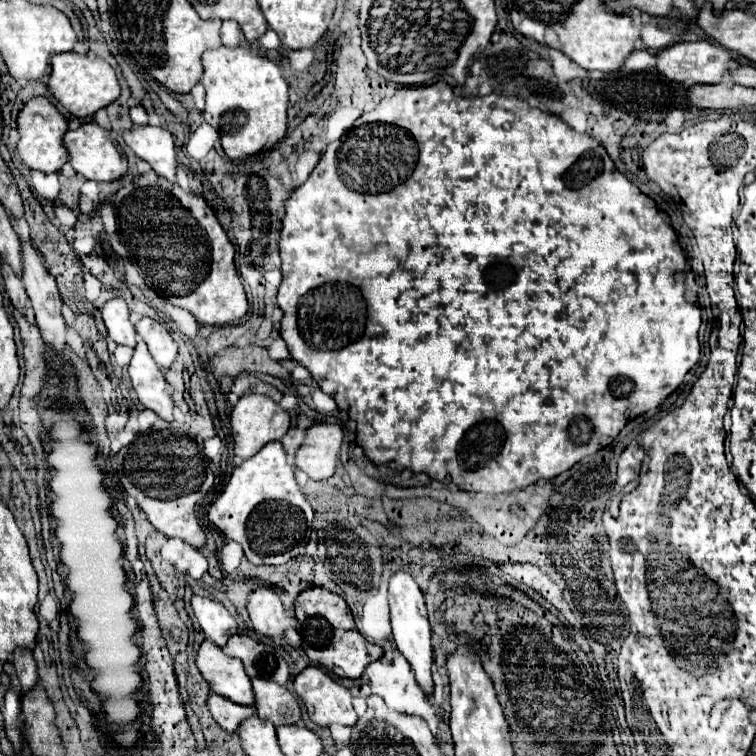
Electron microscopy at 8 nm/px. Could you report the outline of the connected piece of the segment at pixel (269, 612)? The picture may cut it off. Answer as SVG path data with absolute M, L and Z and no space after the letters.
M257 588L249 596L247 610L255 632L267 638L279 640L291 626L291 618L285 614L279 596L271 588Z

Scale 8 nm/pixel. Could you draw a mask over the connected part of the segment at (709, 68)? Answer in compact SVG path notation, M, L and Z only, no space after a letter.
M701 40L701 42L677 42L661 52L657 52L657 70L665 74L669 80L681 84L717 84L729 72L731 64L735 62L733 54L721 48L717 42Z

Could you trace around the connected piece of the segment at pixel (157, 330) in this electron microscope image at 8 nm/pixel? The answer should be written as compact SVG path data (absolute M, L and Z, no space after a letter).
M141 318L135 328L137 334L143 338L143 342L149 346L153 360L161 368L171 368L171 364L177 358L177 344L171 338L169 330L153 318Z

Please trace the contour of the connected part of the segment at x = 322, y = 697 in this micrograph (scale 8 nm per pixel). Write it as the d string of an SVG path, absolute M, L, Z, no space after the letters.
M307 666L295 676L295 692L317 726L353 726L357 722L351 692L317 666Z

